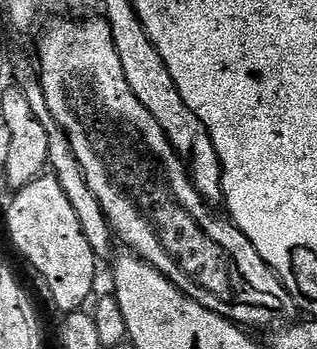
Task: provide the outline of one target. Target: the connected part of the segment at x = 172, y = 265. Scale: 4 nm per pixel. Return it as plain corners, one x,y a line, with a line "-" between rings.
54,17
49,20
50,23
46,27
46,32
38,39
38,59
36,58
36,66
38,74
41,76
41,83
44,91
44,101
47,102
48,109
52,116
62,127
64,133
68,135
71,142
72,151
79,161
80,169
87,179
87,185
95,194
96,201
103,207
103,213
113,228
113,234
123,239
127,243
129,250
139,258
151,263
161,275
166,275
170,281
182,290
183,295
187,295
192,301
196,301
200,305
204,305
204,309
214,311
217,315
223,315
226,319
241,325
246,329
254,329
250,327
266,327
273,328
275,325
285,324
287,321
295,318
296,304
288,293
288,289
278,279
278,274
269,267
264,261
264,257
260,257
260,253
256,253
256,249
252,245
252,241
248,241
248,237
244,237
244,233
238,227
235,227
229,218
217,215
215,208
206,202
197,189
194,188
194,182
190,179
190,174
186,172
186,166
183,165
182,159
172,149
172,145
168,141
168,137
164,133
164,129
160,129
160,125
156,125
156,117
152,117
152,113
148,113
148,109
144,109
144,105
140,105
136,93
132,93
132,89
128,89
128,77
124,77
124,65
120,65
120,53
116,53
116,45
112,41
112,29
105,18
90,19
94,17

